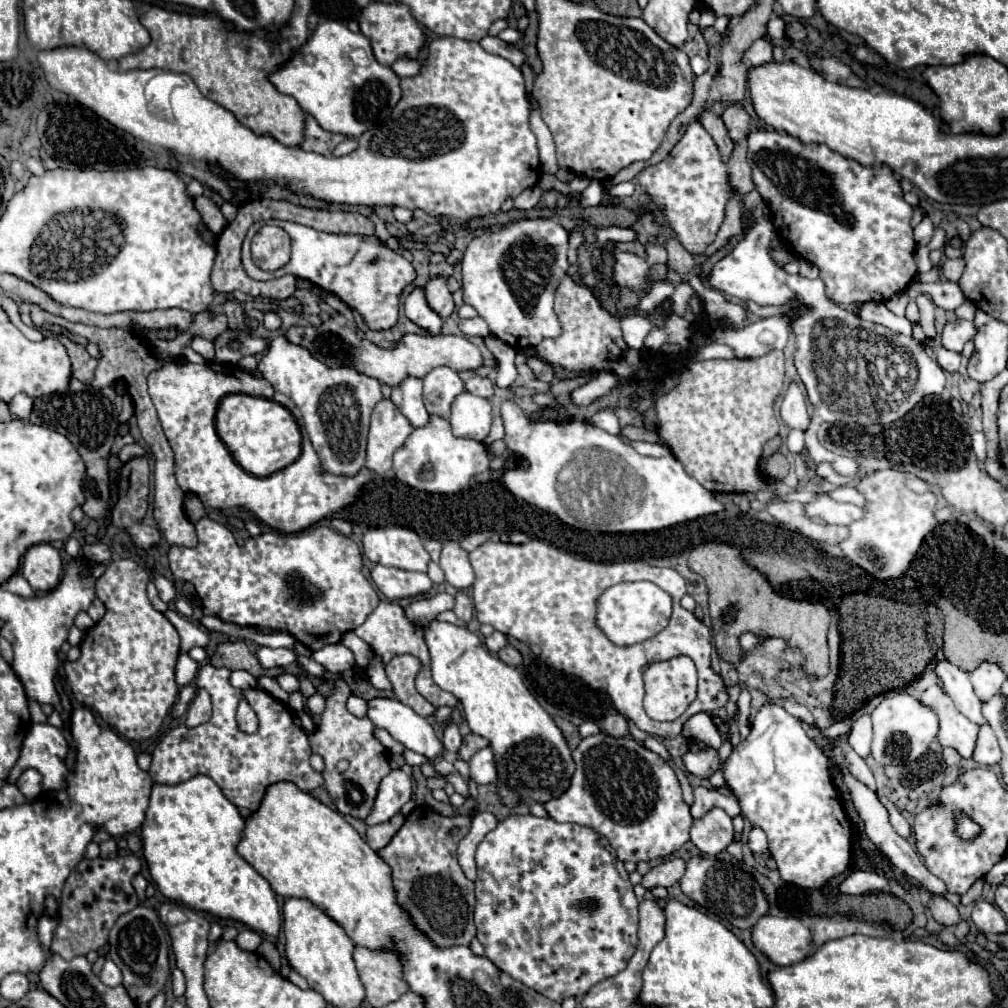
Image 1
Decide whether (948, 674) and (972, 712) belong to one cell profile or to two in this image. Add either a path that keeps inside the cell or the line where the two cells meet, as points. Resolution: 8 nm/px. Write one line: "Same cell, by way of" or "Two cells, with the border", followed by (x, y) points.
Same cell, by way of (955, 689)

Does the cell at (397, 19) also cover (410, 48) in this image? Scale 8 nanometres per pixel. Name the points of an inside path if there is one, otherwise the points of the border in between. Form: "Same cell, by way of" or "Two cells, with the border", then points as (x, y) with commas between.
Same cell, by way of (404, 34)

